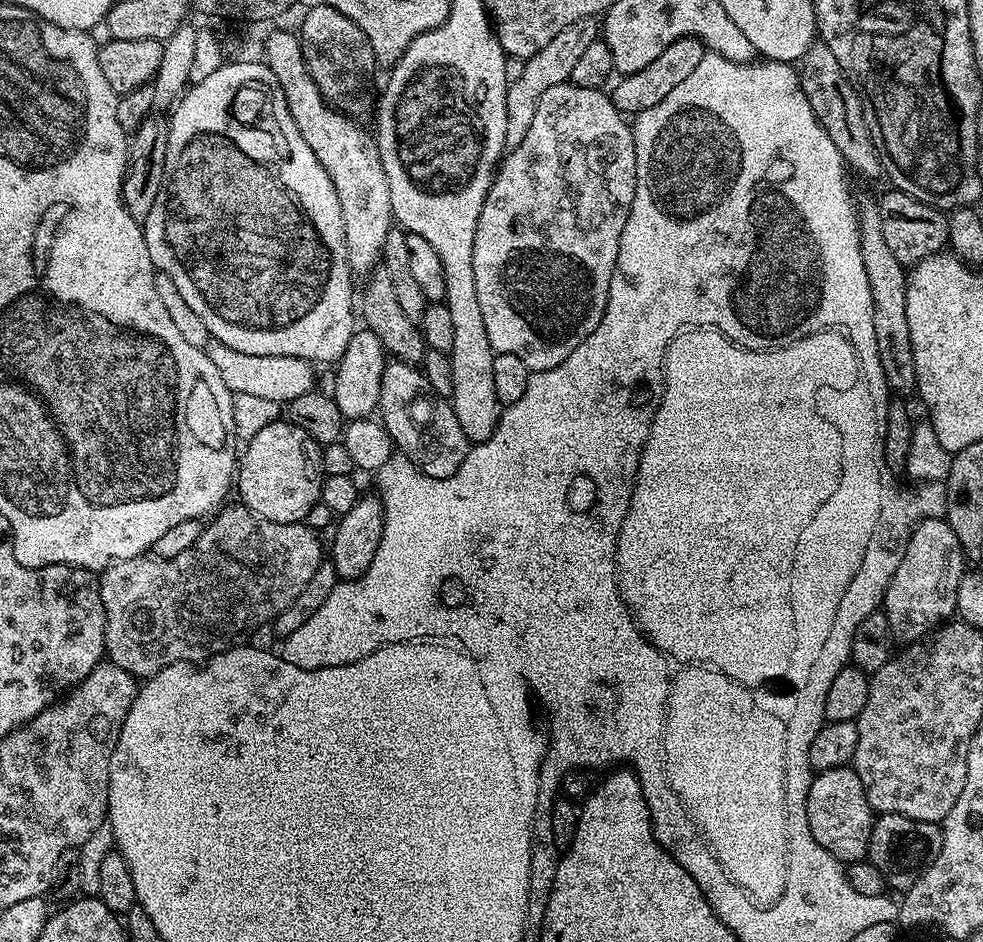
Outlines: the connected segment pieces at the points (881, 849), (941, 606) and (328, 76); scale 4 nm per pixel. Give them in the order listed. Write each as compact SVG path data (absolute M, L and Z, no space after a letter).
M881 812L872 821L872 833L868 843L867 860L878 866L878 874L882 874L885 885L889 889L897 888L900 894L908 891L914 882L938 858L938 850L942 850L944 834L940 824L922 822L914 818L906 818L902 814Z
M944 518L922 520L908 539L906 554L884 591L882 611L893 641L907 646L940 627L956 612L959 582L966 573L966 557L957 534Z
M314 6L303 15L304 21L298 27L298 35L304 61L318 90L333 108L353 118L360 118L368 107L373 107L373 97L372 100L368 97L368 83L372 75L378 72L374 50L370 50L366 34L362 34L362 30L358 30L356 23L346 18L346 14L334 10L332 6Z

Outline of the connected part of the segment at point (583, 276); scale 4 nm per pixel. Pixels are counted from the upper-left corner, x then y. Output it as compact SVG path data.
M571 82L546 90L546 94L538 98L538 111L530 121L530 130L526 130L526 138L522 138L522 142L518 142L518 146L503 157L496 175L492 177L492 185L482 206L482 214L478 214L478 230L474 230L474 282L478 285L478 303L482 306L482 318L486 321L486 338L490 338L493 352L515 354L517 358L522 358L529 373L558 366L558 362L565 360L574 350L574 346L578 346L578 342L594 334L594 326L602 322L610 282L618 262L622 230L626 226L626 218L630 214L636 189L636 155L632 124L624 120L627 120L625 113L617 110L607 91L578 86Z

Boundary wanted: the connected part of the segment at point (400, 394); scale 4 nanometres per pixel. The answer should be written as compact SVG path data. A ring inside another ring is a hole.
M393 359L382 374L378 419L390 434L393 445L400 448L413 468L420 468L430 478L450 478L462 466L470 442L462 434L458 414L451 403L430 386L417 365Z

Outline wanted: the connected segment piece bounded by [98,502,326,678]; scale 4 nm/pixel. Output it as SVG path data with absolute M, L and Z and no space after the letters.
M225 503L203 525L198 542L194 542L190 550L182 550L182 554L169 560L158 560L148 554L116 560L99 573L106 614L104 650L111 663L122 666L122 670L134 677L147 678L179 660L191 664L203 662L233 647L239 636L263 624L271 625L276 616L302 594L306 582L310 582L310 574L318 570L326 556L318 533L307 523L270 522L254 514L244 503L232 503Z

